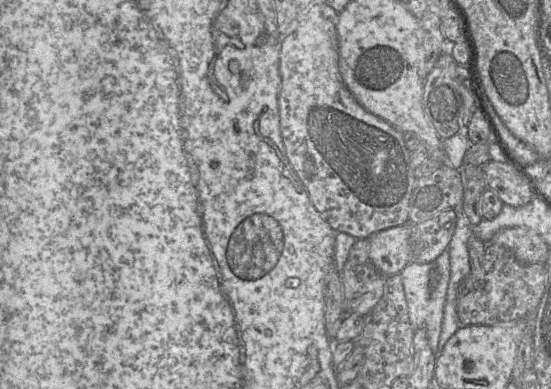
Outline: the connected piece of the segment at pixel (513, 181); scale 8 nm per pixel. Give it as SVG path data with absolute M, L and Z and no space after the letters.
M502 158L490 159L483 169L487 187L494 190L504 204L519 207L534 197L523 175Z

